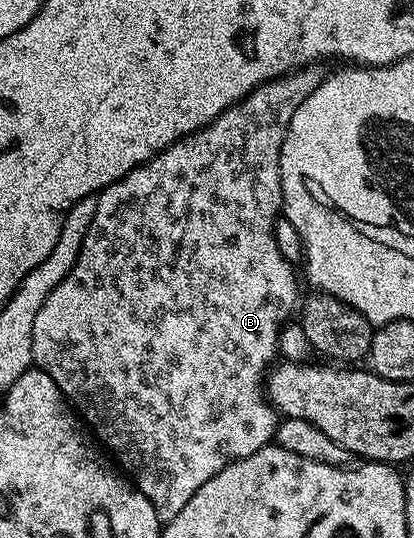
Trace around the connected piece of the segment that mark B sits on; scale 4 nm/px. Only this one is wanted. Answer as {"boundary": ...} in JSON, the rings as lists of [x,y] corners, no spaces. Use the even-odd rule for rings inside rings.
{"boundary":[[[307,66],[302,70],[296,70],[286,76],[278,76],[275,80],[267,81],[266,84],[261,85],[259,88],[254,88],[244,100],[238,100],[232,108],[226,108],[217,119],[206,124],[201,130],[190,132],[187,136],[182,136],[174,144],[170,144],[166,150],[158,152],[152,160],[147,160],[141,166],[137,166],[132,172],[125,174],[120,180],[113,182],[108,188],[98,193],[97,214],[93,214],[93,222],[85,234],[85,242],[81,246],[81,254],[77,254],[77,262],[73,266],[73,270],[69,270],[69,274],[65,274],[61,286],[57,286],[57,290],[53,290],[53,294],[49,294],[49,298],[45,298],[45,306],[41,306],[41,310],[37,310],[37,319],[33,322],[34,367],[40,368],[42,372],[49,374],[53,378],[53,382],[57,382],[57,386],[63,391],[71,407],[81,417],[82,423],[93,433],[94,439],[114,457],[117,464],[117,459],[119,459],[120,465],[118,464],[118,467],[126,473],[131,483],[138,488],[139,492],[145,494],[145,498],[149,498],[149,502],[153,506],[153,510],[157,510],[157,518],[161,522],[177,518],[177,514],[181,514],[181,510],[185,507],[185,502],[189,502],[189,498],[193,498],[193,494],[197,494],[197,490],[201,490],[201,486],[205,486],[205,482],[209,482],[209,478],[213,478],[213,474],[217,474],[223,467],[231,464],[234,460],[244,460],[245,458],[249,458],[249,454],[257,454],[257,450],[266,448],[275,439],[277,413],[275,407],[271,405],[270,400],[265,395],[265,377],[279,351],[279,332],[282,330],[283,325],[288,323],[291,316],[289,315],[290,312],[294,308],[296,311],[297,308],[297,300],[295,304],[295,272],[291,269],[294,267],[292,261],[287,260],[285,254],[281,254],[281,250],[277,246],[277,238],[275,237],[275,222],[283,207],[279,155],[281,154],[281,146],[283,145],[283,139],[287,133],[291,116],[297,110],[297,106],[301,106],[301,102],[305,102],[305,98],[309,98],[309,94],[313,94],[313,90],[317,90],[317,86],[321,86],[321,82],[324,79],[325,72],[322,72],[319,66]]]}

